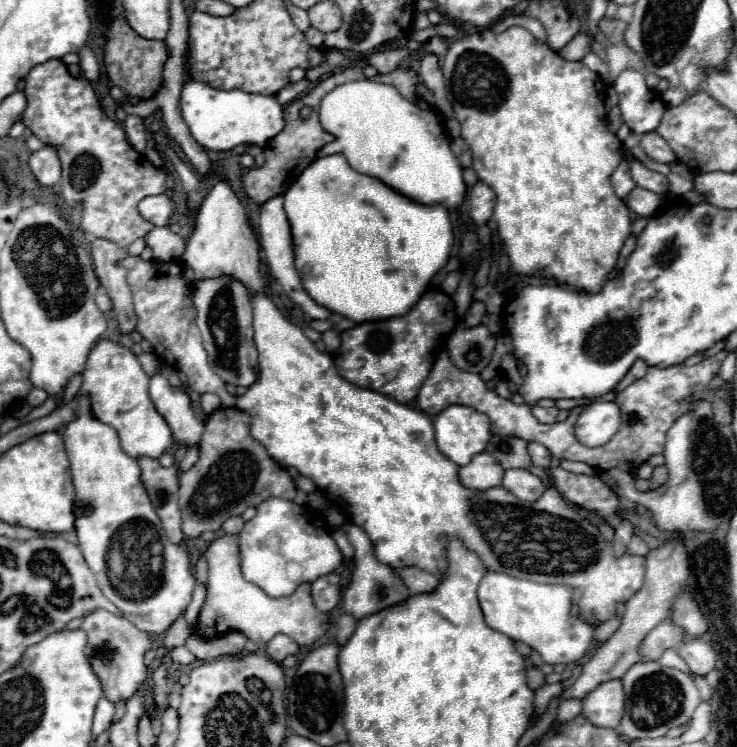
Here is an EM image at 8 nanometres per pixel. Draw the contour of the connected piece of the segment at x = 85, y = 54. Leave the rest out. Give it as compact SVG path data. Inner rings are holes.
M83 47L81 51L79 51L79 67L81 67L81 73L83 73L83 77L87 79L87 81L91 81L91 83L95 83L95 81L99 81L99 75L101 75L101 67L99 67L99 61L97 61L97 57L93 55L93 51L89 49L89 47Z

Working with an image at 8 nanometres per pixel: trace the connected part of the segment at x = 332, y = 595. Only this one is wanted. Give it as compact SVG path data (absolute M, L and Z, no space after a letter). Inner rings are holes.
M331 573L331 575L323 575L319 577L313 585L311 585L311 597L315 607L321 613L329 613L337 603L339 603L339 575Z

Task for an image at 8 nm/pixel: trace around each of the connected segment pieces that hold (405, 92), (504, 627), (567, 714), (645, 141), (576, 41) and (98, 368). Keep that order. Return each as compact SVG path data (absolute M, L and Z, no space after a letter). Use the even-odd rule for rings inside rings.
M395 69L393 73L385 73L385 75L377 75L373 77L375 81L381 81L381 83L391 83L399 89L399 93L405 97L405 99L411 99L415 101L415 85L417 85L417 73L413 69L409 71L403 71L403 69Z
M489 571L479 585L479 603L485 621L491 629L507 635L513 641L521 641L537 651L545 663L569 665L585 657L595 627L581 617L571 615L571 589L563 585L545 585L527 579L517 579L507 573Z
M563 699L559 703L557 719L575 719L575 715L581 713L581 701L579 699Z
M655 131L641 137L641 147L645 149L647 157L657 163L673 163L675 161L675 153L667 145L667 141L663 137L659 137Z
M577 35L559 51L559 55L567 61L581 61L589 53L589 45L591 41L587 35Z
M107 339L99 341L91 349L87 367L83 371L81 391L91 395L91 407L95 417L115 427L123 451L133 459L141 457L159 459L175 443L169 425L157 413L147 389L149 389L149 375L143 371L139 359L129 349Z

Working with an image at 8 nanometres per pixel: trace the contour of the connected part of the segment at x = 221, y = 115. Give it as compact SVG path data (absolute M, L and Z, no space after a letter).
M189 81L181 91L181 113L193 139L211 151L229 151L237 145L265 147L285 127L283 105L269 95L213 89L201 81Z

